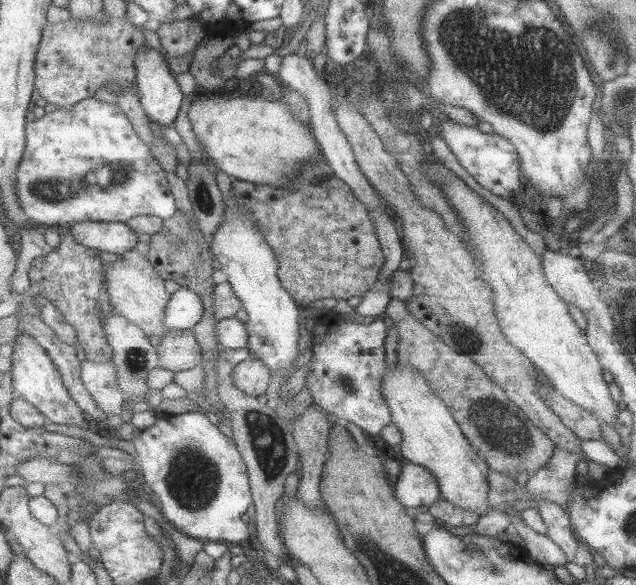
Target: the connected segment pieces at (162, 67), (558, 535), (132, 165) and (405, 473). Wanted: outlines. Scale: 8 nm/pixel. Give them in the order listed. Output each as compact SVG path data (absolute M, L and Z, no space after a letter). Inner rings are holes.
M147 46L140 51L138 66L138 94L150 118L160 126L169 126L181 114L181 106L188 102L179 82L169 70L169 59Z
M534 501L532 504L545 524L545 536L564 553L565 561L583 569L592 565L595 567L591 550L585 550L575 541L566 510L546 501Z
M86 98L65 108L48 110L43 117L28 122L26 129L27 145L17 171L17 192L31 220L54 227L89 220L127 223L141 215L170 220L177 212L166 171L118 104Z
M404 460L398 470L396 495L408 508L425 509L441 500L439 484L429 468Z

